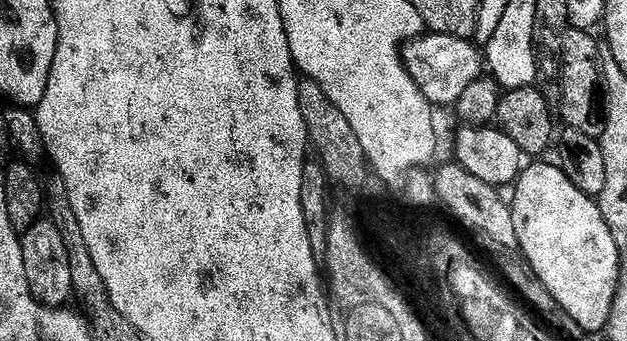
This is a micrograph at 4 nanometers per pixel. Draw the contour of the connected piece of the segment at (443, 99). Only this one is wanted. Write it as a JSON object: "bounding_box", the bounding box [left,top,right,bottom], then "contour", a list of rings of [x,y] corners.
{"bounding_box":[403,34,483,106],"contour":[[[422,34],[404,45],[403,59],[405,69],[411,74],[415,86],[419,86],[421,93],[434,106],[456,105],[459,94],[463,94],[463,90],[467,90],[471,82],[482,79],[483,76],[482,49],[476,43],[454,36]]]}

